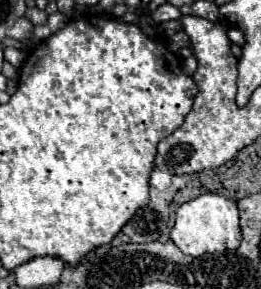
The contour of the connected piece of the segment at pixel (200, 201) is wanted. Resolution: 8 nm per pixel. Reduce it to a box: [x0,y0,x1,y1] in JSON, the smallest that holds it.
[171,194,241,256]

